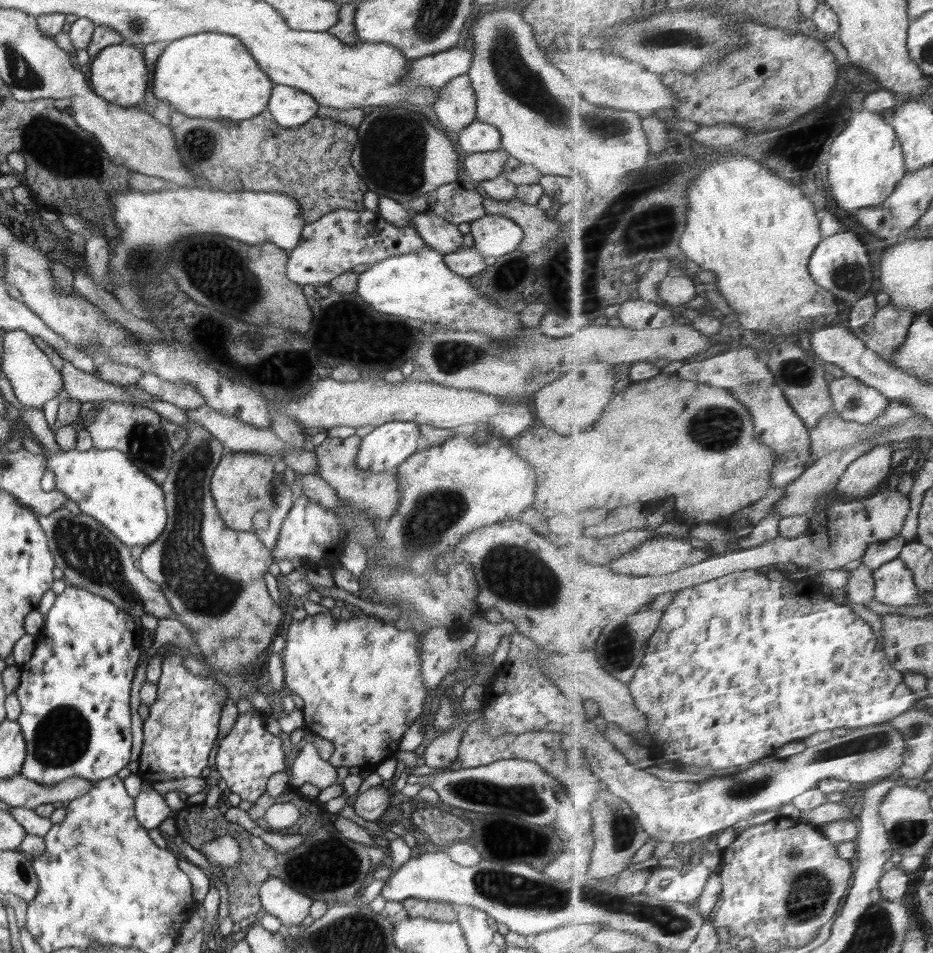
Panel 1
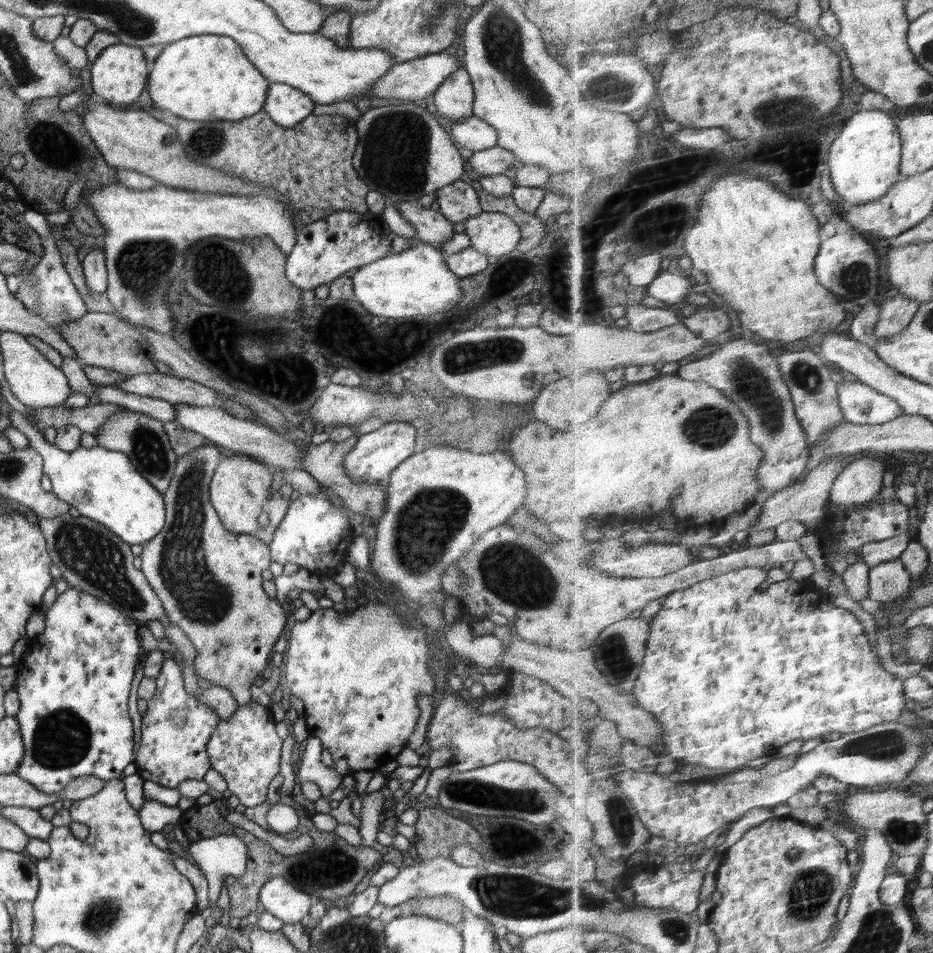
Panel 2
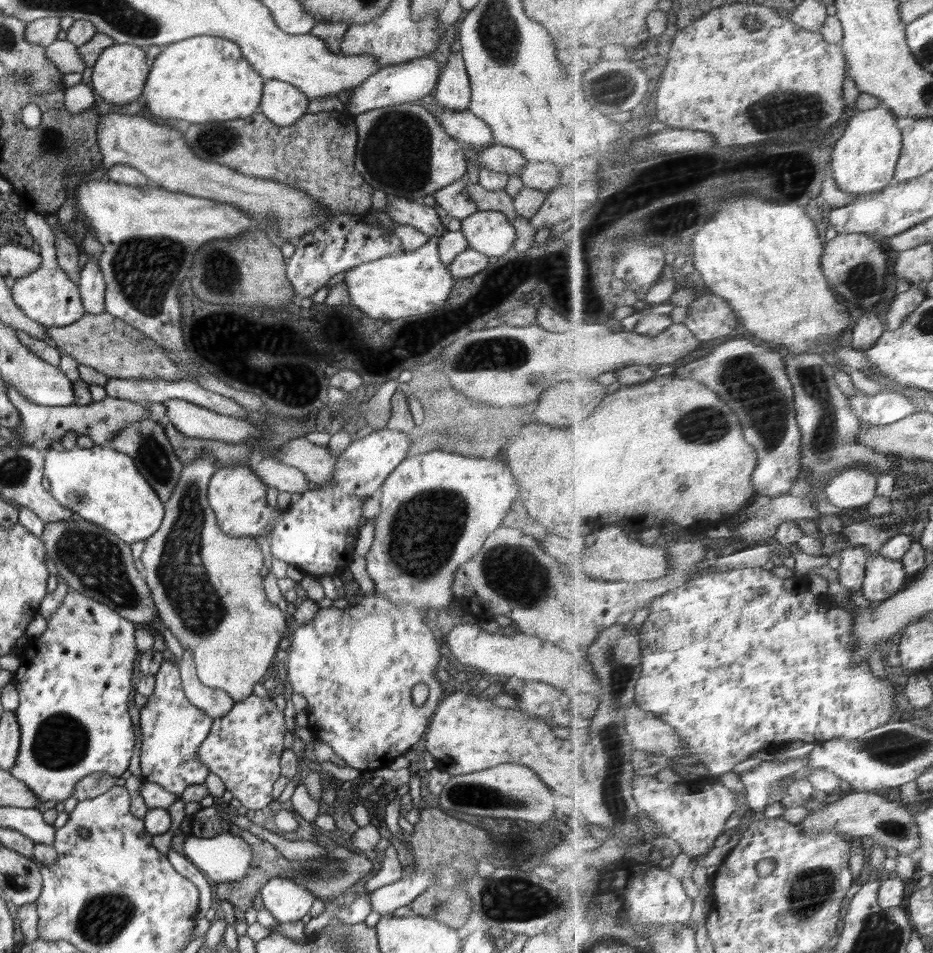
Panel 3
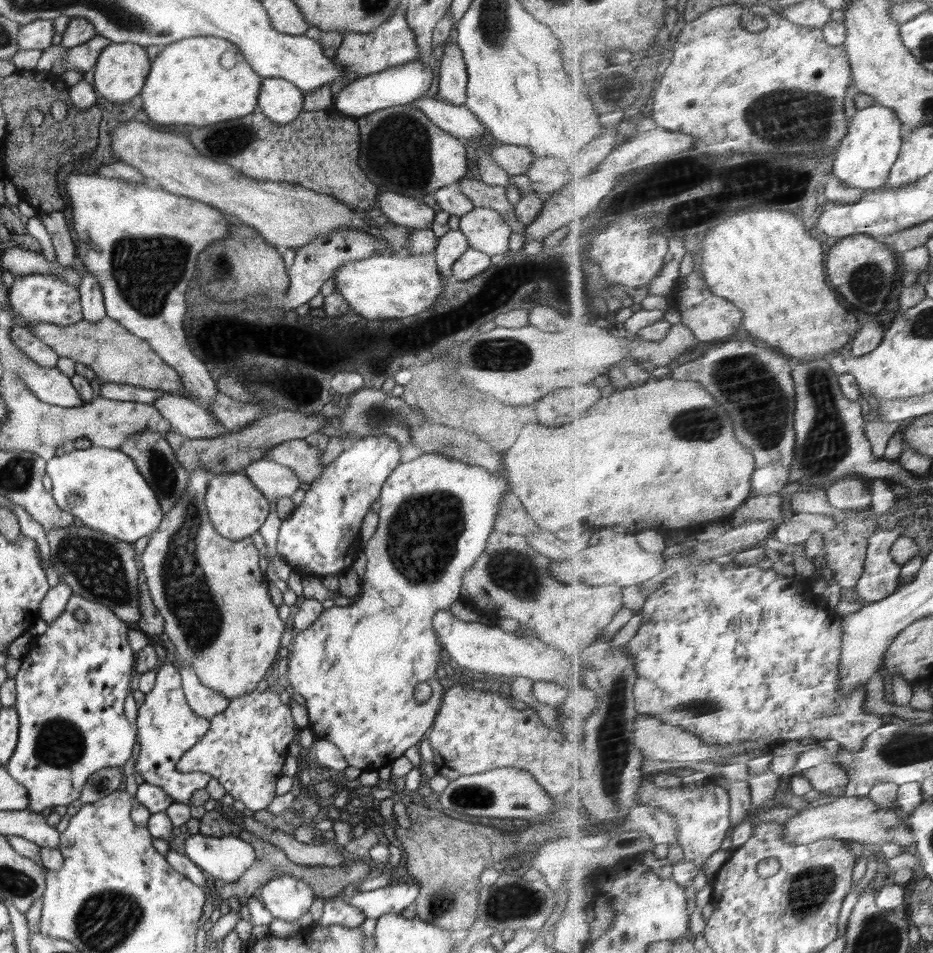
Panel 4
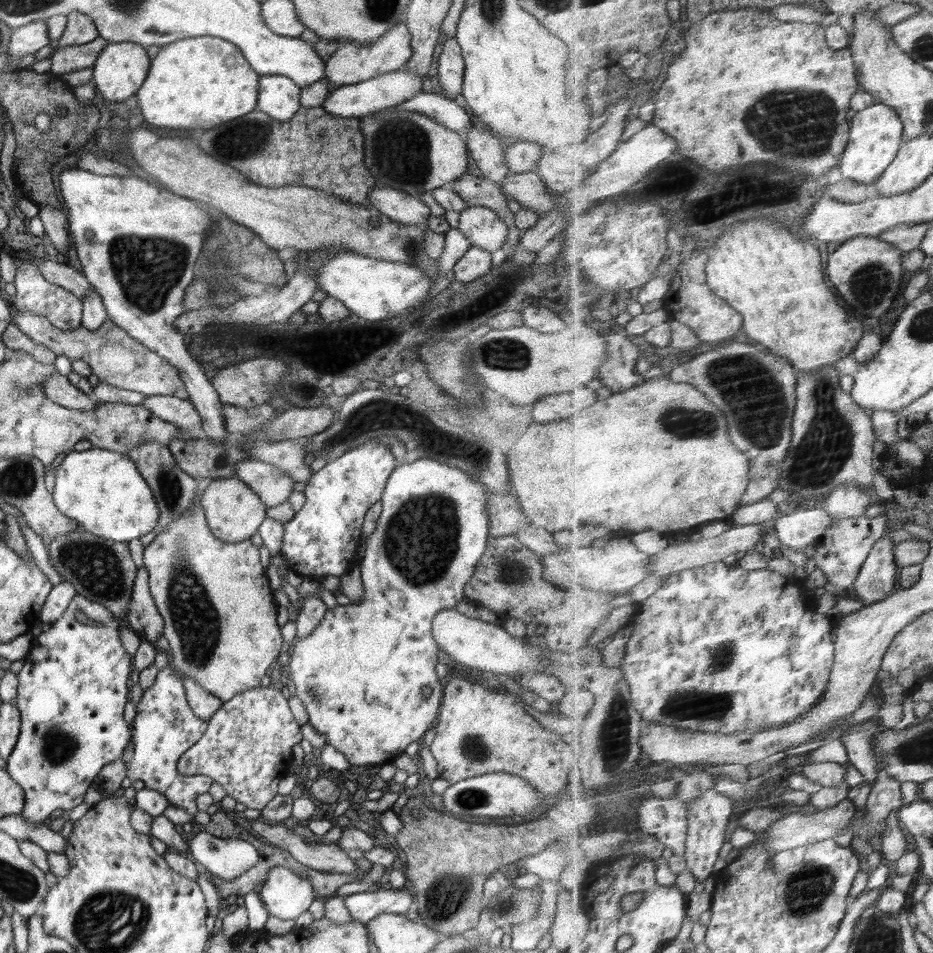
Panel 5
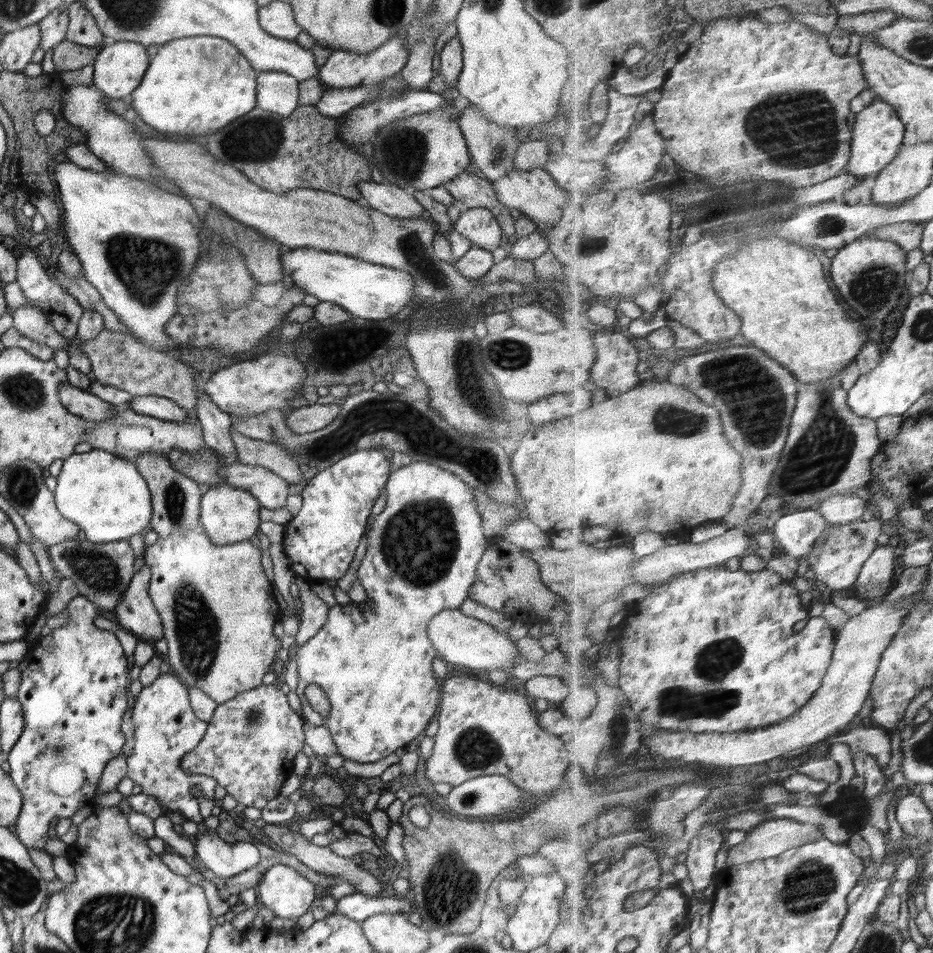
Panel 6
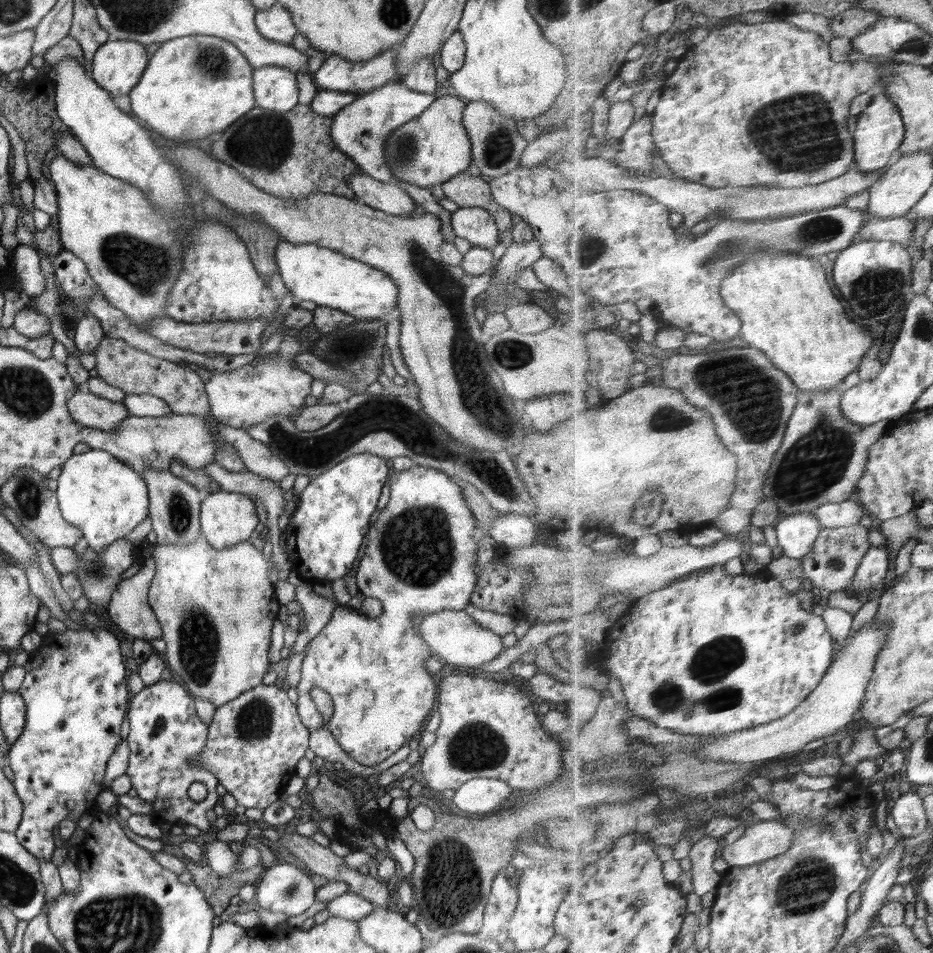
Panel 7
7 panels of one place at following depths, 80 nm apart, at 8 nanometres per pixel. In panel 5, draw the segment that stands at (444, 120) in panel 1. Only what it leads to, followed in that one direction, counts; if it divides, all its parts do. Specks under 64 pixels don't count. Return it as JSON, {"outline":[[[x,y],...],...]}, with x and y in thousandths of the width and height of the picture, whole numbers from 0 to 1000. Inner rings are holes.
{"outline":[[[480,40],[475,44],[469,67],[471,86],[475,92],[474,99],[487,104],[494,99],[498,75],[494,48],[488,40]]]}

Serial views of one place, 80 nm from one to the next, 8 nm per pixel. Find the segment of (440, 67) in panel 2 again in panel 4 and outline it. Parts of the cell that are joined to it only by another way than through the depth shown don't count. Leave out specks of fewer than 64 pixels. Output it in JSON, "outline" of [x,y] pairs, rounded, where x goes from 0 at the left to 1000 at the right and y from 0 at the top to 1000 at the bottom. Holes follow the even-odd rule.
{"outline":[[[446,62],[429,69],[415,71],[409,76],[379,83],[360,101],[356,113],[371,122],[384,124],[384,122],[392,122],[397,118],[409,115],[409,113],[437,109],[437,107],[454,102],[463,86],[463,76],[459,64]]]}

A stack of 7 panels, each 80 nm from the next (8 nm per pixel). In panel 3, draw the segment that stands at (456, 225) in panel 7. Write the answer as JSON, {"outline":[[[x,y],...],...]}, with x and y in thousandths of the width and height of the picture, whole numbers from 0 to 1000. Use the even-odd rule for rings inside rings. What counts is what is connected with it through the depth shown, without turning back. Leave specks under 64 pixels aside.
{"outline":[[[510,221],[494,231],[494,242],[503,260],[521,269],[538,269],[550,259],[553,242],[541,225],[534,221]]]}

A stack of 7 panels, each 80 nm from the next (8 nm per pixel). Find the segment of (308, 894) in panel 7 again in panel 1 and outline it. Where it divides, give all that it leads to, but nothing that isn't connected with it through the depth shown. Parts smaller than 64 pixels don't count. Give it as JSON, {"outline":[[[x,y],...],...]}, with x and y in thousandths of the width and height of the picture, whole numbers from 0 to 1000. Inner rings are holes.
{"outline":[[[292,920],[280,928],[278,944],[281,957],[296,961],[304,972],[323,971],[335,946],[330,940],[313,934],[302,923]]]}

